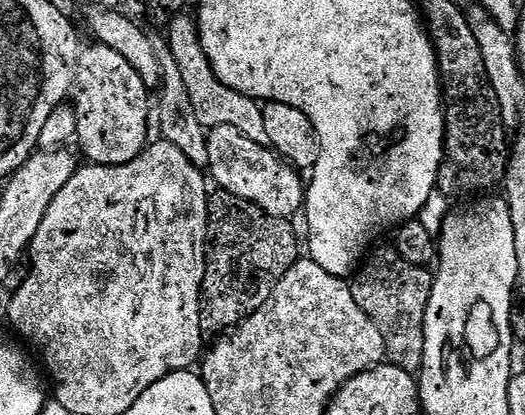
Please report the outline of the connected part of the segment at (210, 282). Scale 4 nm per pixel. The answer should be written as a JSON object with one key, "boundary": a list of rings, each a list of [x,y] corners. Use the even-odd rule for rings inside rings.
{"boundary":[[[215,190],[207,197],[207,269],[203,279],[203,289],[199,295],[199,313],[204,333],[223,334],[243,323],[252,316],[277,290],[277,282],[285,278],[285,274],[301,256],[301,236],[295,233],[290,219],[274,216],[261,206],[249,202],[245,198],[237,198],[237,194],[229,194]]]}

